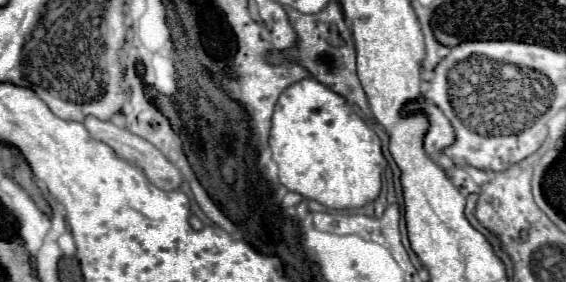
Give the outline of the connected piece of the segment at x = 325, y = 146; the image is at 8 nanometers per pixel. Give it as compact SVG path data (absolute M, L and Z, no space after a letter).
M304 78L290 84L278 98L272 114L270 130L270 152L278 164L278 178L290 190L306 200L318 200L328 208L350 210L362 208L380 194L380 174L386 168L380 138L366 126L366 122L354 112L346 98L332 92L328 86L314 78Z

